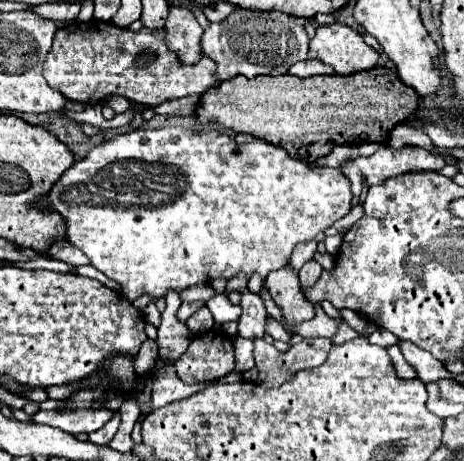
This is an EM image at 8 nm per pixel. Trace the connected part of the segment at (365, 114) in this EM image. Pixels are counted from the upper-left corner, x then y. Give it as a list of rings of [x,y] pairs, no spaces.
[[[374,67],[350,77],[316,75],[300,79],[294,75],[258,75],[256,79],[244,79],[238,75],[220,87],[208,89],[200,97],[196,117],[202,123],[216,121],[236,133],[250,133],[270,145],[284,147],[294,159],[314,163],[340,143],[384,143],[388,131],[416,109],[418,95],[398,79],[396,69]]]

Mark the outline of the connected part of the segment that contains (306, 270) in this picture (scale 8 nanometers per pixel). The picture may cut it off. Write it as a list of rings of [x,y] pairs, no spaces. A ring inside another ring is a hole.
[[[312,259],[312,261],[308,261],[308,263],[304,263],[302,265],[302,269],[298,271],[298,275],[300,275],[300,283],[302,283],[302,287],[308,287],[308,285],[312,285],[318,277],[320,277],[320,273],[322,273],[322,267]]]

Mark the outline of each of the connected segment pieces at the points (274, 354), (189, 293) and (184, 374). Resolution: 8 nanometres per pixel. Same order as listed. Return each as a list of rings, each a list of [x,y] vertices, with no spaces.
[[[256,339],[254,357],[256,367],[260,371],[258,381],[266,389],[280,387],[296,371],[322,365],[330,349],[330,339],[302,339],[298,345],[292,345],[286,353],[278,353],[274,345],[268,345],[264,339]]]
[[[208,283],[191,286],[180,293],[183,302],[208,301],[216,292]]]
[[[208,331],[196,335],[188,351],[176,361],[178,377],[184,383],[214,381],[236,367],[232,339],[222,331]]]

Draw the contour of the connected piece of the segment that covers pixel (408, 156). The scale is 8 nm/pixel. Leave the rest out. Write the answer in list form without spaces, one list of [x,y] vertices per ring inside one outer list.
[[[402,147],[402,149],[378,149],[370,157],[358,157],[358,159],[348,159],[340,165],[340,171],[348,177],[352,197],[358,199],[364,187],[374,187],[382,185],[386,179],[400,175],[400,173],[410,173],[410,171],[440,171],[446,165],[442,155],[424,151],[424,149],[414,149],[414,147]]]

